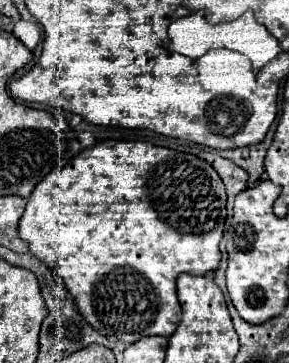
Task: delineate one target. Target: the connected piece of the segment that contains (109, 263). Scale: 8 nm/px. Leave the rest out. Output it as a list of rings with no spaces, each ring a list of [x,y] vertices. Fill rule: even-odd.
[[[105,139],[99,141],[97,145],[83,149],[77,157],[73,157],[65,167],[53,169],[47,177],[43,177],[33,193],[27,199],[27,207],[23,213],[23,219],[19,221],[19,237],[29,243],[31,253],[53,267],[61,279],[65,281],[67,291],[75,297],[75,303],[79,307],[79,313],[103,335],[115,335],[119,341],[131,345],[141,337],[147,335],[165,335],[171,337],[179,319],[181,319],[181,305],[177,301],[177,289],[175,281],[179,273],[191,273],[191,275],[205,275],[207,271],[213,271],[219,267],[221,261],[221,251],[219,251],[219,241],[223,235],[223,225],[225,225],[225,187],[219,175],[215,175],[213,167],[191,155],[191,153],[179,153],[167,147],[157,147],[153,143],[139,143],[139,141],[117,141],[117,139]]]

